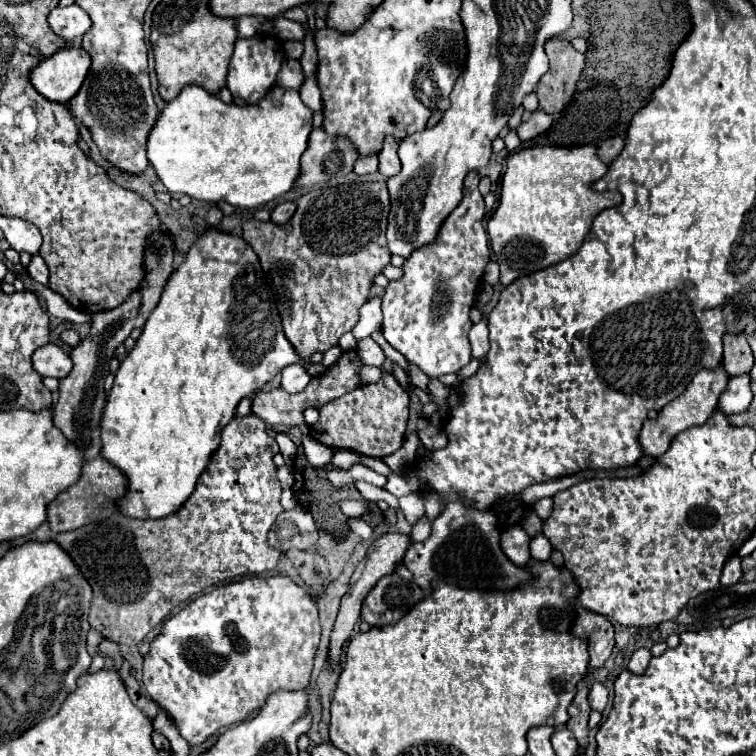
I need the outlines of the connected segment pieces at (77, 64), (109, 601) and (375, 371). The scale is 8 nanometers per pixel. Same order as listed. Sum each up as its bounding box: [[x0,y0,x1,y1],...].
[[29,48,89,104],[53,414,283,646],[359,366,381,384]]

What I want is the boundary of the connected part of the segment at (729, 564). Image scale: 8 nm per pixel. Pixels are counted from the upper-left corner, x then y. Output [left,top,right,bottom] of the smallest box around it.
[721,554,742,586]

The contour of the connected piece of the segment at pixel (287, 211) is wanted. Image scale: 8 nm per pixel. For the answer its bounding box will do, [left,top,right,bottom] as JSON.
[271,202,295,224]

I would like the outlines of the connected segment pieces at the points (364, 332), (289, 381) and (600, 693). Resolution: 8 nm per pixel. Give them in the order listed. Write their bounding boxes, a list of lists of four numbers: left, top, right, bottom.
[[351,298,383,340],[281,364,311,394],[589,682,609,712]]

